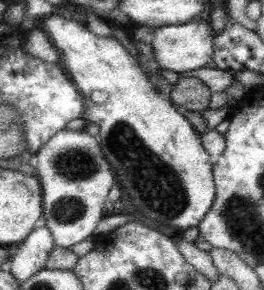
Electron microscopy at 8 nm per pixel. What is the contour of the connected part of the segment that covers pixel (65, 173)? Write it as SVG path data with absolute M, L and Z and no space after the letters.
M86 128L57 132L48 144L44 144L38 154L33 156L34 164L38 168L38 179L41 183L44 196L43 223L53 232L55 244L64 248L72 248L75 244L84 242L88 237L95 235L95 230L106 216L104 205L109 201L109 194L118 178L110 162L106 160L102 146L97 136L88 134Z

